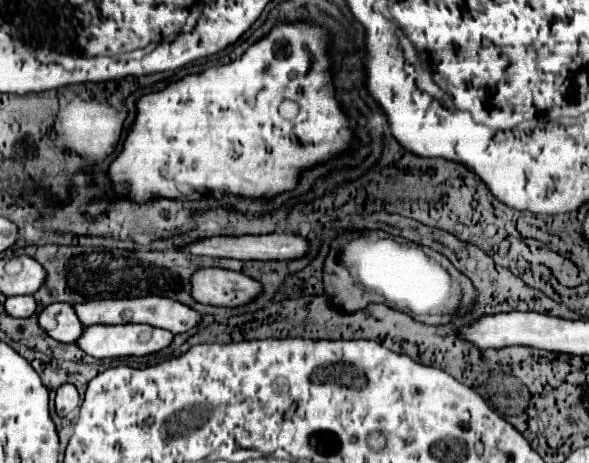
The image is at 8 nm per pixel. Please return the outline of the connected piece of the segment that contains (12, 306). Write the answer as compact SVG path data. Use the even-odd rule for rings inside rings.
M16 295L16 297L8 297L4 307L6 307L8 315L22 319L36 311L36 301L32 295Z

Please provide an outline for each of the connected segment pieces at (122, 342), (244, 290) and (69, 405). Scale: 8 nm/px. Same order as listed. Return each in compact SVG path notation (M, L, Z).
M126 323L126 325L88 325L82 329L82 335L76 339L76 345L94 359L112 359L112 357L128 357L128 355L150 355L158 353L172 341L172 333L166 329L158 329L152 325Z
M204 267L192 273L190 277L192 299L198 303L210 305L226 305L236 307L252 301L262 285L238 271L220 269L220 267Z
M64 383L56 391L56 411L60 417L70 417L70 413L78 407L78 391L72 383Z

